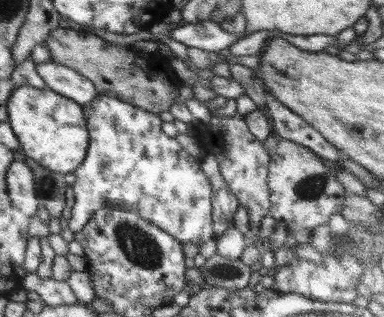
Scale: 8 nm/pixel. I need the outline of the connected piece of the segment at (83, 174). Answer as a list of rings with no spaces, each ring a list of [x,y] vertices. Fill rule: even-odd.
[[[98,94],[92,103],[84,104],[84,120],[88,126],[91,142],[88,154],[76,175],[74,188],[74,207],[68,227],[73,233],[84,230],[94,212],[103,207],[118,207],[137,212],[142,219],[160,227],[180,243],[192,242],[202,245],[215,238],[212,227],[212,186],[200,168],[199,158],[190,156],[182,150],[175,138],[162,131],[162,119],[154,112],[148,112],[137,105],[130,104],[118,97]]]

